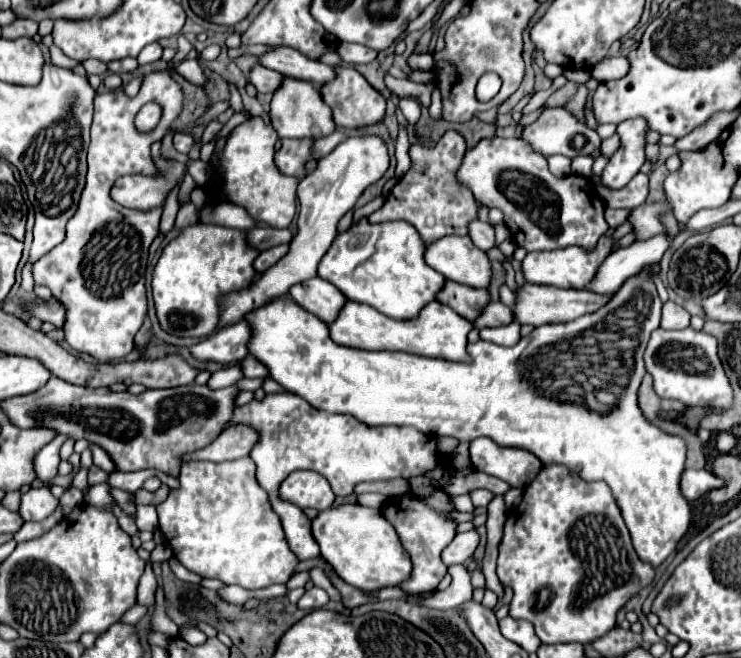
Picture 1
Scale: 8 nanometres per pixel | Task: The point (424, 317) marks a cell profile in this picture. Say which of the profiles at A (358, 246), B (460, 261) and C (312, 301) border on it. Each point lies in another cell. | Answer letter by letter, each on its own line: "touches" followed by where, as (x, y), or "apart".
A: touches (386, 314)
B: apart
C: touches (338, 313)

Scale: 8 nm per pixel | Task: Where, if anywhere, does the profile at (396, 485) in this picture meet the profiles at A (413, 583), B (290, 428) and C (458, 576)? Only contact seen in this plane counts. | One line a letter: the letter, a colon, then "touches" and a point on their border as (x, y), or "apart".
A: touches (399, 494)
B: touches (379, 480)
C: apart

